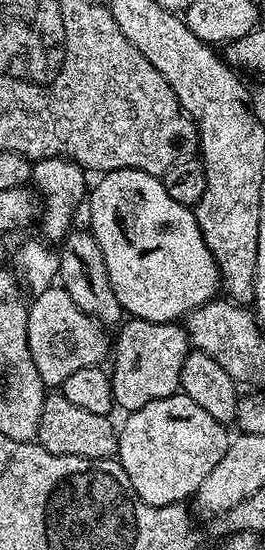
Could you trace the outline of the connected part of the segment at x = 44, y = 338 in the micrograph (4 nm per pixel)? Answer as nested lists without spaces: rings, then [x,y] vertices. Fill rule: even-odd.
[[[48,286],[34,298],[37,299],[30,301],[27,306],[27,342],[45,387],[60,388],[71,372],[104,363],[104,358],[106,361],[110,357],[111,338],[105,335],[106,327],[81,310],[79,304],[71,300],[64,286]]]

